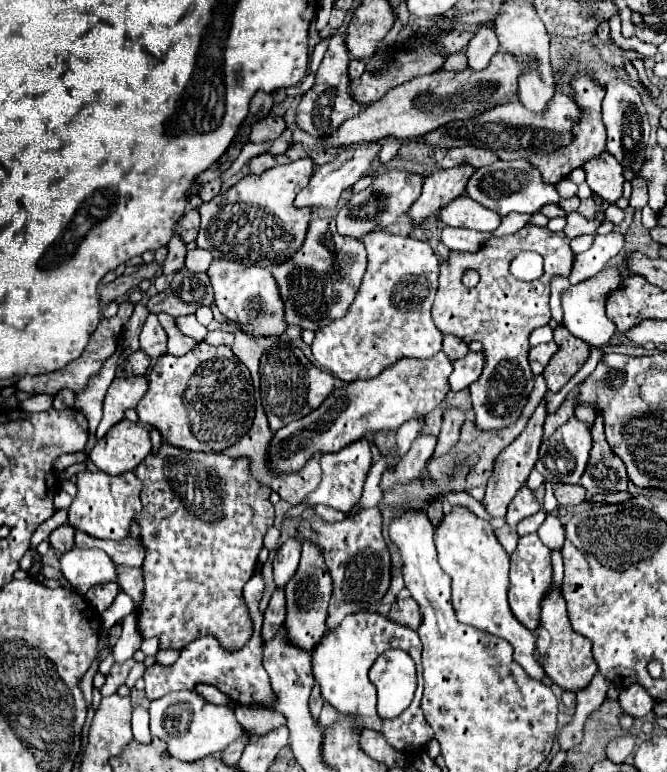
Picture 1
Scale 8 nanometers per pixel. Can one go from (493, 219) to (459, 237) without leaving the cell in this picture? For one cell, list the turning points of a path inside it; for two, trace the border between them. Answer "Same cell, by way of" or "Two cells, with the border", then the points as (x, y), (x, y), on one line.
Two cells, with the border (443, 226), (452, 226), (459, 228), (463, 227), (470, 228), (482, 233), (492, 233)

